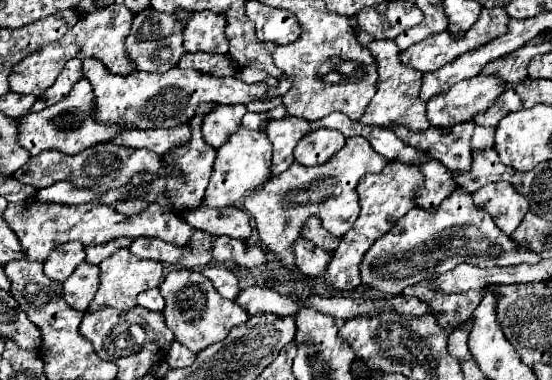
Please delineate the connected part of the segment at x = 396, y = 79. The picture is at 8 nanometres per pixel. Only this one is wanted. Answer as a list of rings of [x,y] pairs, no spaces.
[[[357,31],[359,41],[369,47],[369,51],[373,53],[373,57],[377,59],[379,65],[379,81],[377,81],[377,93],[371,99],[371,103],[367,105],[367,111],[361,117],[363,125],[381,125],[381,127],[389,127],[389,125],[403,125],[411,131],[423,131],[429,127],[429,121],[425,117],[425,103],[419,101],[419,85],[421,85],[421,73],[417,73],[413,67],[407,67],[403,63],[399,63],[399,47],[395,45],[395,41],[377,41],[371,39],[365,31]]]

